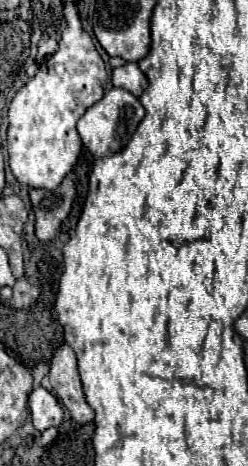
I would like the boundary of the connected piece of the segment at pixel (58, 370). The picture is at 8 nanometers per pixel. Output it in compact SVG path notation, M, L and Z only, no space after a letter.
M64 344L58 348L50 362L50 384L58 396L58 400L68 408L74 422L86 424L94 420L94 410L86 402L86 396L82 392L82 382L76 366L76 354L74 350Z

